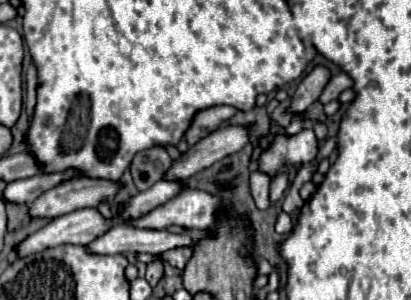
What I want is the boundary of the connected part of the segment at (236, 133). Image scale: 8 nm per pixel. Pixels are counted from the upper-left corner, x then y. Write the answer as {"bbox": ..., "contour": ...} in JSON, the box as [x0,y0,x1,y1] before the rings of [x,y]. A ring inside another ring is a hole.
{"bbox":[165,125,249,177],"contour":[[[227,125],[209,137],[193,145],[181,159],[173,161],[173,167],[165,177],[193,177],[195,173],[211,167],[223,157],[237,153],[249,141],[249,125]]]}

